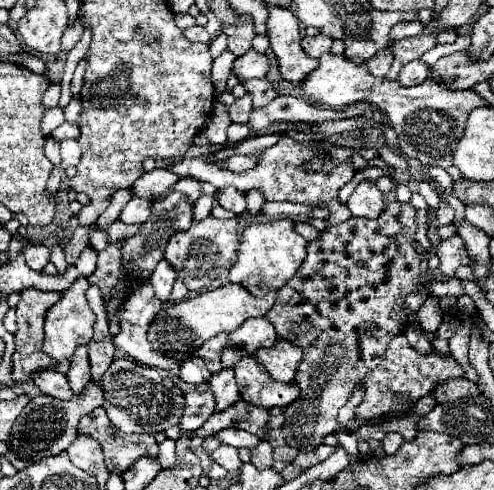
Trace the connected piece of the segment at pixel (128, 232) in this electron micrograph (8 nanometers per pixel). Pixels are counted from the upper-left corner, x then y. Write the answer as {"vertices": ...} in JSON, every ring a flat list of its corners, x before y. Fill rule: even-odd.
{"vertices":[[114,222,110,228,108,228,108,244,116,242,116,240,122,240,126,236,134,236,138,234,140,226,130,226,130,224,124,224,124,222]]}

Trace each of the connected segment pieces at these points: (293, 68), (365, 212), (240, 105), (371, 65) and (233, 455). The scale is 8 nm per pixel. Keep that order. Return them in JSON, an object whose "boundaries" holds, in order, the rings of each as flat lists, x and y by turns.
{"boundaries":[[[268,6,268,30,270,30,270,46,280,64,280,76,284,80,300,84,314,68,316,60,308,58,300,46,302,34,298,26,298,18,288,8]],[[362,180,346,204,348,204,352,216,376,218,382,212,382,206,384,206,382,200,384,200,384,194,378,190,376,182]],[[246,94,246,96,238,98,238,100,230,106,230,120,244,124,244,122,248,120,250,112,252,112,252,96]],[[390,48,380,50,380,54,374,54,372,60,366,62,366,66,372,76,384,76,392,66,392,50]],[[220,444,210,456,212,456,212,460,224,460,226,470,236,470,242,464,238,458,238,450,232,446,226,446,226,444]]]}

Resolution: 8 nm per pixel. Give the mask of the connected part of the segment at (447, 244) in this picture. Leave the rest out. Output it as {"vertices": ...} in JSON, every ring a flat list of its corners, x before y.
{"vertices":[[454,234,448,240,440,240,438,244,432,244,432,250,440,258,440,268,438,270,446,278,456,276,456,270,460,266,472,266,474,264,472,256,466,250,464,240,458,234]]}

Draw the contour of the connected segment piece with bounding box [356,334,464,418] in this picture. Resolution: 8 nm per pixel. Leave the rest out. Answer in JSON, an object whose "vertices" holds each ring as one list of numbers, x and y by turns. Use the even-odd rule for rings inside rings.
{"vertices":[[398,334,388,344,384,362,380,362,380,366,376,366,376,370,370,370,366,374,366,378,364,378,366,396,364,396,364,402,356,408,356,416,358,418,374,418,378,414,382,416,392,410,404,410,406,398,410,402,416,402,416,400,424,398,434,386,438,386,446,380,452,380,452,378,460,378,460,376,464,376,464,370,454,358,444,358,438,352,420,354,418,350,414,350,408,344,408,340,402,334],[398,396,402,396,404,400,398,400]]}

